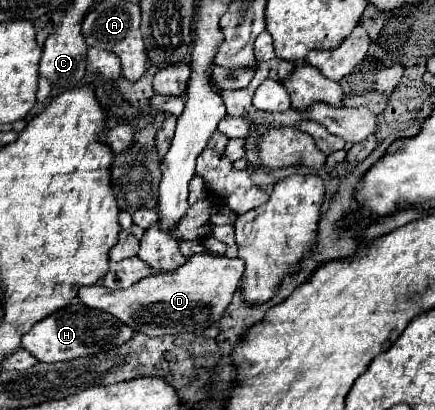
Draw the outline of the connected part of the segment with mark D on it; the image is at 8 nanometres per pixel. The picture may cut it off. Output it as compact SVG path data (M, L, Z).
M197 253L171 273L149 275L143 281L137 281L135 285L119 291L111 291L103 285L81 287L77 297L83 305L111 313L125 325L131 325L133 331L141 331L149 337L163 337L169 333L201 333L219 321L223 309L231 303L231 297L239 287L241 275L241 259Z

